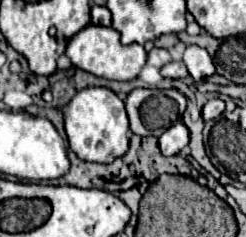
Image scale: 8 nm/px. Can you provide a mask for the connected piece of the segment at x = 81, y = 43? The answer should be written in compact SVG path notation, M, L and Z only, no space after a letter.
M88 25L82 31L78 31L66 47L66 55L70 61L92 75L104 77L104 79L116 79L116 81L130 81L134 79L140 69L146 63L146 51L142 45L132 43L132 45L122 45L120 35L112 27L100 27L100 25Z

